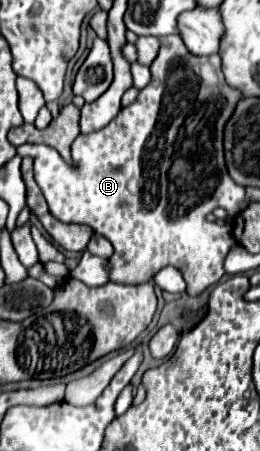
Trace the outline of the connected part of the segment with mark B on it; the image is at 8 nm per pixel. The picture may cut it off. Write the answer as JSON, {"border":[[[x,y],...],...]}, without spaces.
{"border":[[[172,35],[172,37],[160,37],[160,55],[156,55],[156,61],[152,61],[150,65],[150,73],[152,73],[152,81],[140,89],[138,97],[134,99],[134,103],[130,103],[128,107],[122,107],[120,113],[102,129],[102,131],[96,131],[96,133],[90,133],[90,135],[78,135],[76,141],[72,143],[72,159],[74,159],[74,167],[66,165],[64,159],[60,157],[60,153],[48,145],[32,145],[32,143],[26,143],[26,145],[20,145],[16,147],[16,153],[20,157],[32,157],[34,159],[34,179],[50,207],[50,213],[64,221],[64,223],[84,223],[84,225],[90,225],[96,233],[102,233],[104,237],[108,237],[114,245],[114,253],[112,257],[108,259],[108,267],[110,267],[110,281],[114,283],[122,283],[122,285],[140,285],[144,281],[150,281],[162,267],[166,265],[174,265],[176,269],[180,269],[184,281],[186,282],[186,293],[196,297],[200,295],[204,289],[216,285],[222,275],[224,275],[224,257],[228,255],[230,247],[234,245],[234,237],[232,237],[232,229],[230,227],[222,227],[222,225],[216,225],[216,223],[210,223],[206,221],[206,215],[214,209],[214,207],[224,207],[228,209],[230,213],[236,213],[240,211],[240,201],[244,201],[244,187],[236,185],[232,181],[232,177],[228,175],[226,171],[226,165],[224,165],[224,149],[222,149],[222,131],[224,131],[224,125],[226,121],[230,119],[236,103],[242,99],[240,91],[232,89],[226,85],[224,81],[224,75],[220,73],[220,57],[218,55],[210,55],[210,57],[194,57],[182,43],[180,35]]]}

